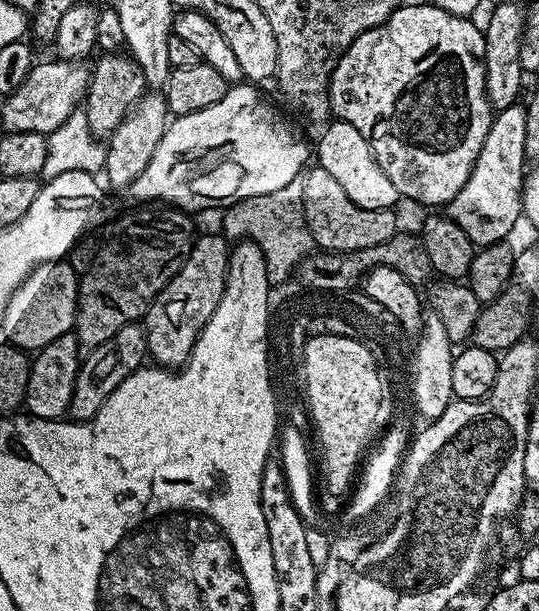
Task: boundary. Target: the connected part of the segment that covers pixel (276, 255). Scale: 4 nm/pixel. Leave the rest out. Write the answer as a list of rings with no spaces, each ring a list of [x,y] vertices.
[[[299,178],[290,182],[290,186],[282,186],[282,190],[274,190],[274,194],[238,200],[224,214],[222,232],[229,241],[239,242],[247,238],[262,250],[268,267],[269,285],[283,285],[289,269],[298,266],[300,260],[313,251],[314,241],[304,217],[302,182]]]

